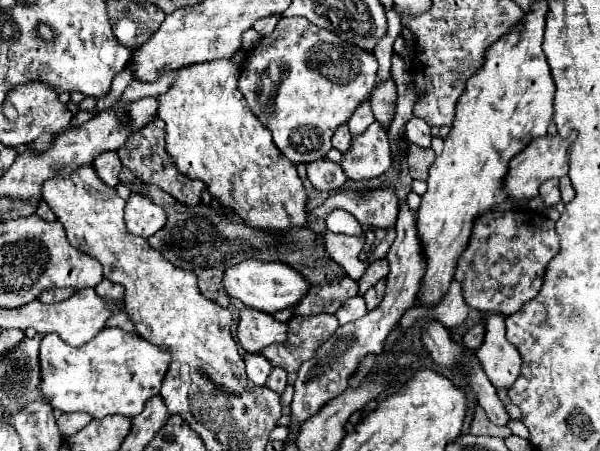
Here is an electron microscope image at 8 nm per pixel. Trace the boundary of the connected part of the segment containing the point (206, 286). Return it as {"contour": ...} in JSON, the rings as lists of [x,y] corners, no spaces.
{"contour":[[[123,168],[119,172],[119,182],[125,184],[131,192],[137,192],[137,194],[153,200],[153,204],[161,204],[165,208],[167,224],[155,236],[149,238],[149,246],[153,246],[153,250],[161,252],[175,266],[195,272],[199,278],[199,290],[209,300],[217,300],[223,294],[223,284],[221,284],[223,272],[229,266],[235,266],[247,258],[283,262],[283,264],[295,268],[299,274],[303,274],[309,284],[331,282],[333,278],[341,278],[345,272],[337,262],[333,262],[329,258],[329,254],[323,246],[315,244],[313,230],[291,230],[285,236],[271,236],[267,232],[249,228],[241,218],[237,218],[237,214],[219,212],[213,206],[205,206],[205,204],[199,204],[193,208],[183,206],[173,196],[165,194],[163,190],[159,190],[155,186],[147,186],[141,180],[137,180],[127,168]]]}

